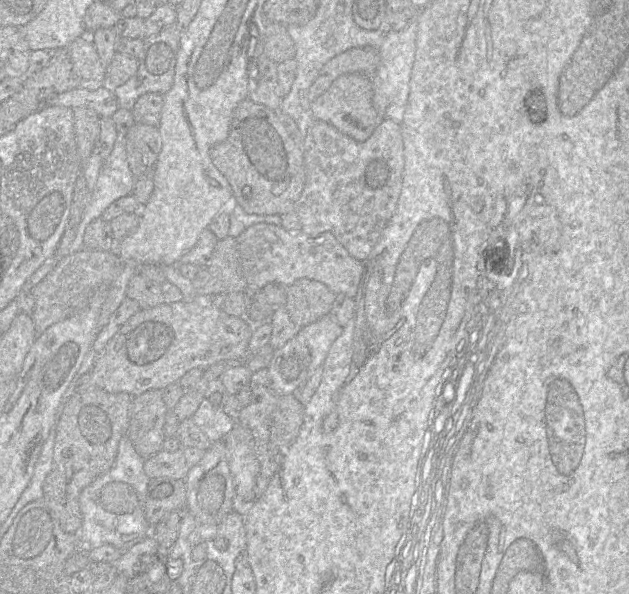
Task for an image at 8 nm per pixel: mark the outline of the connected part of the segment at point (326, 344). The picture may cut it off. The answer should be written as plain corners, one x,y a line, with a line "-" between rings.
325,315
314,323
300,328
298,337
303,339
310,354
308,377
318,367
322,366
333,342
342,333
340,326
332,316

